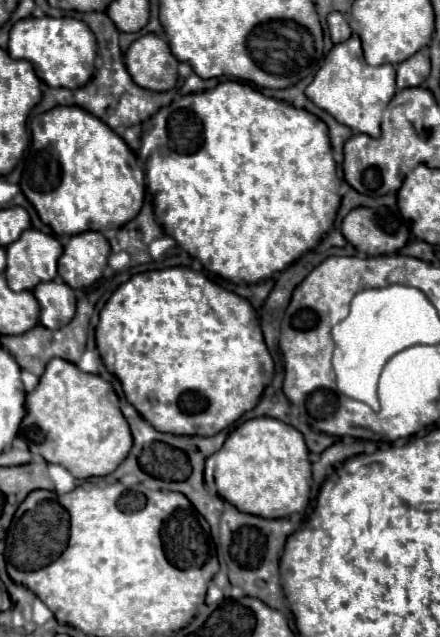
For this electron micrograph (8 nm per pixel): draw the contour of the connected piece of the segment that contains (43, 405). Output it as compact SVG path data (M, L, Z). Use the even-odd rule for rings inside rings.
M52 359L38 387L26 397L26 415L18 433L32 453L66 467L76 479L112 473L132 449L132 433L120 411L116 391L100 375L80 371L74 363Z

